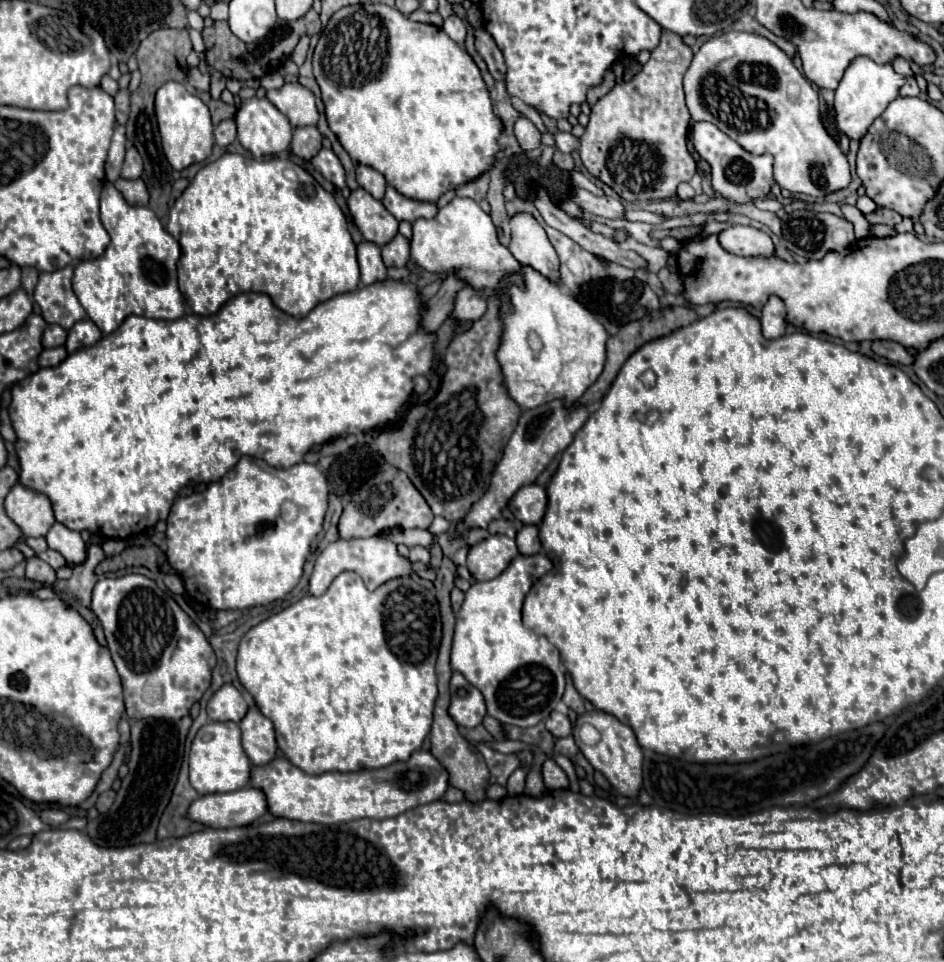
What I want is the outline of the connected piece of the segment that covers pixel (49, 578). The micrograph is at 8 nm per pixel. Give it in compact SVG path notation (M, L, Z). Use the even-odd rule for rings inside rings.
M30 558L26 562L26 578L40 582L40 584L46 584L46 586L56 584L56 572L46 562L42 562L40 558Z

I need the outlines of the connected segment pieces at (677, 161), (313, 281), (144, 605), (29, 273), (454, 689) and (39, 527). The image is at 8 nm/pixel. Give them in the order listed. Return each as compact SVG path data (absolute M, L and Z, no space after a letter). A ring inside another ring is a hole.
M664 32L658 48L650 54L650 60L632 78L632 82L616 84L606 96L602 96L590 112L590 122L580 138L580 156L586 170L614 188L628 202L646 202L666 196L676 196L676 186L688 182L696 174L696 162L686 148L686 136L690 126L690 114L684 104L682 76L692 60L692 50L682 44L682 38L672 32Z
M282 152L280 156L271 156L261 159L260 161L250 156L240 156L240 154L224 154L222 158L206 164L190 182L190 186L184 190L184 194L176 200L176 204L172 206L168 214L166 230L178 240L180 248L182 248L182 258L178 260L177 274L178 285L186 304L200 316L210 316L216 314L220 310L222 304L226 304L230 298L242 294L242 292L260 292L266 294L276 308L280 308L282 312L286 312L292 318L302 318L306 316L312 308L316 308L320 302L330 300L338 294L344 292L354 292L360 286L360 268L358 268L358 256L356 256L356 244L352 242L352 236L348 232L348 224L346 224L346 216L342 214L340 206L336 204L334 196L328 194L306 170L302 170L300 166L292 164L286 152Z
M128 574L120 578L102 578L92 592L90 610L104 628L108 650L116 664L116 670L124 688L124 704L130 720L178 720L190 712L212 684L212 670L216 666L216 654L202 634L202 630L188 618L188 614L174 602L170 594L160 590L150 578L140 574Z
M24 268L20 280L22 280L22 290L26 290L32 296L32 292L34 292L34 288L38 284L38 272L34 268Z
M460 672L452 674L450 680L450 716L456 720L458 726L466 726L466 728L474 728L478 724L482 724L484 716L486 716L486 706L484 706L484 698L480 694L480 690L476 690L472 684L468 684L468 680L464 680L464 676Z
M20 482L6 496L6 514L24 536L46 536L56 522L50 500L44 494L24 488Z

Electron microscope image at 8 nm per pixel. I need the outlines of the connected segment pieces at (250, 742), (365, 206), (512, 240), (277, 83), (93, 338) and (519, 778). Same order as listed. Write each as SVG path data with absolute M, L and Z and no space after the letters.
M250 708L246 718L240 722L242 728L242 746L248 754L252 766L266 766L278 754L274 724L258 712L258 708Z
M362 188L350 194L348 208L364 240L384 246L398 234L398 220L384 208L380 200L368 196L368 192Z
M516 214L510 218L510 236L504 238L504 244L522 264L536 268L540 274L550 280L558 280L558 256L542 230L532 218L524 214Z
M276 71L266 74L259 81L260 86L266 90L281 88L285 83L283 77Z
M84 318L68 330L68 338L66 338L64 346L66 346L68 354L72 354L80 348L88 348L88 346L96 344L100 338L102 338L102 332L98 330L98 326L90 318Z
M518 768L513 772L506 783L508 795L517 796L524 792L526 775L522 768Z

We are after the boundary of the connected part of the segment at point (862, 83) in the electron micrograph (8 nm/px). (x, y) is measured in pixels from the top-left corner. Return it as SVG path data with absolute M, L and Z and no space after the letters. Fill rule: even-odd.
M856 58L848 68L844 78L840 80L840 86L836 88L836 100L834 100L834 112L836 112L836 126L840 132L844 132L850 140L860 142L868 128L874 124L874 120L888 108L888 104L898 96L900 84L904 84L904 76L896 74L890 64L880 66L872 62L870 58Z

